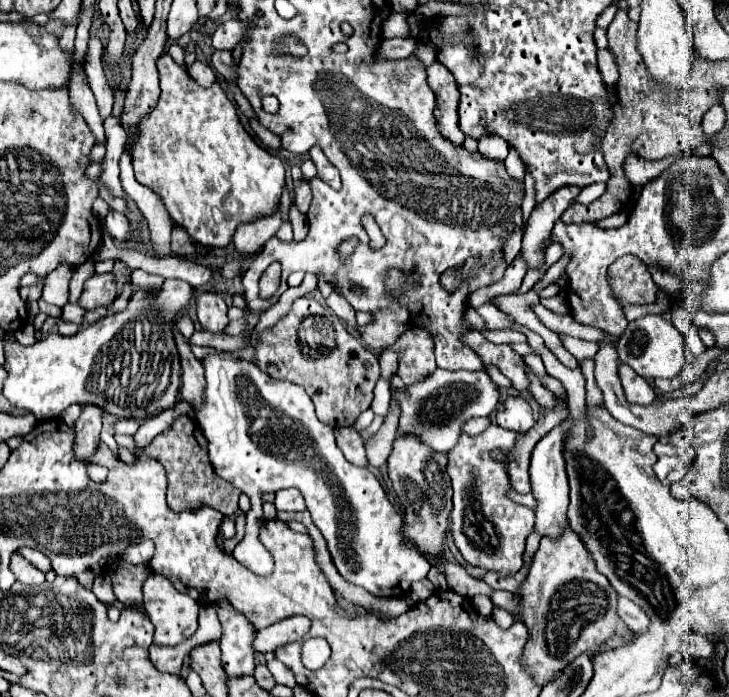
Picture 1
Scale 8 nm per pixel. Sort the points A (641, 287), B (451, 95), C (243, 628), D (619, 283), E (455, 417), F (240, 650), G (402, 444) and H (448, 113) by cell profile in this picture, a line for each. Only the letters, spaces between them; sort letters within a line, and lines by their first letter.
A D
B H
C F
E
G

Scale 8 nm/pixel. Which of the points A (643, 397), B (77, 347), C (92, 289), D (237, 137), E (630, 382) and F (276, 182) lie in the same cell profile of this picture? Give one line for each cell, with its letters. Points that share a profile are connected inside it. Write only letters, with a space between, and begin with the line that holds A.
A E
B
C
D F

